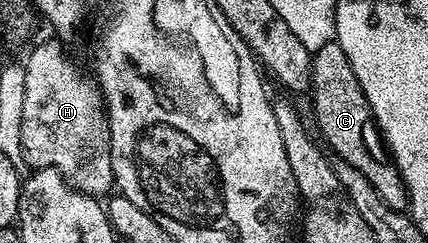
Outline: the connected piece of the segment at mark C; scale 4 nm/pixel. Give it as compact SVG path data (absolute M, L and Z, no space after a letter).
M337 39L313 50L308 96L314 108L314 121L318 124L317 136L324 142L325 148L337 160L356 167L356 171L360 171L360 175L364 175L364 179L376 187L376 195L380 195L388 207L405 210L410 204L410 192L402 182L394 160L390 158L390 150L378 131L378 125L368 107L368 99L364 99L364 91L360 91L360 83L352 72L352 63L348 63L348 55L344 55L344 47L340 47Z

